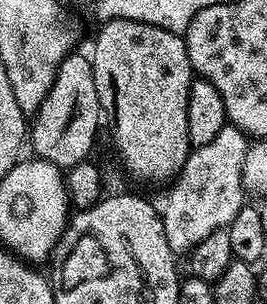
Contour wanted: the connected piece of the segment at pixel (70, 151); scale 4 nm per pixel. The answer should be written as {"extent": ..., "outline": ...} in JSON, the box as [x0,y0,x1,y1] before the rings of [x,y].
{"extent":[30,51,102,171],"outline":[[[77,51],[69,52],[56,69],[56,77],[38,111],[30,121],[30,145],[41,161],[54,163],[67,171],[74,163],[82,163],[93,156],[92,144],[96,141],[96,128],[102,125],[98,103],[98,87],[94,87],[91,60]]]}

